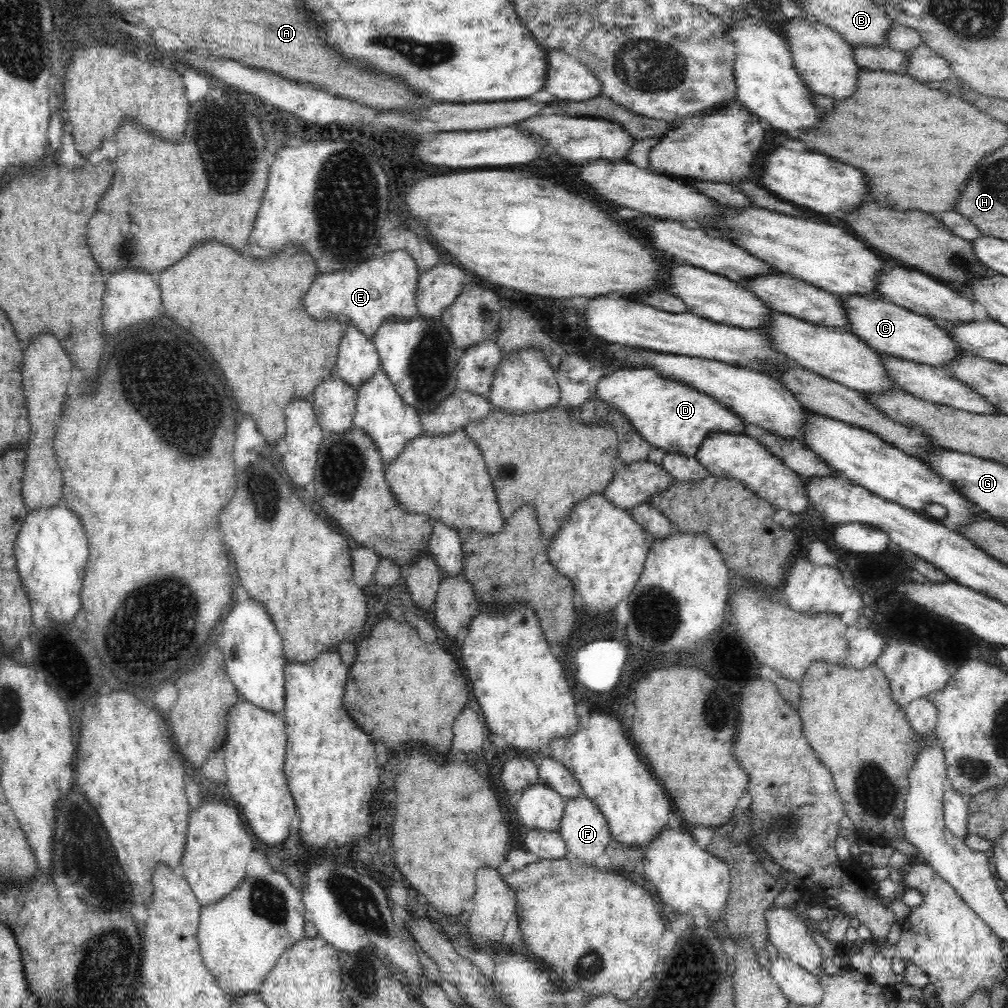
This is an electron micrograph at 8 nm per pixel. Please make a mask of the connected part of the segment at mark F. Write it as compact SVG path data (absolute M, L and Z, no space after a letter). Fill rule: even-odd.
M584 795L567 801L558 832L565 840L567 853L585 863L604 859L612 840L601 811Z

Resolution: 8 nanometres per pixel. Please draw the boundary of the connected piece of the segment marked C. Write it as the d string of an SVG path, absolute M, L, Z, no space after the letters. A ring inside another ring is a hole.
M838 296L842 309L846 313L846 330L856 336L861 342L877 353L891 355L905 361L916 362L919 365L929 365L942 368L949 365L964 352L948 331L942 330L936 321L906 310L886 299L866 297Z

